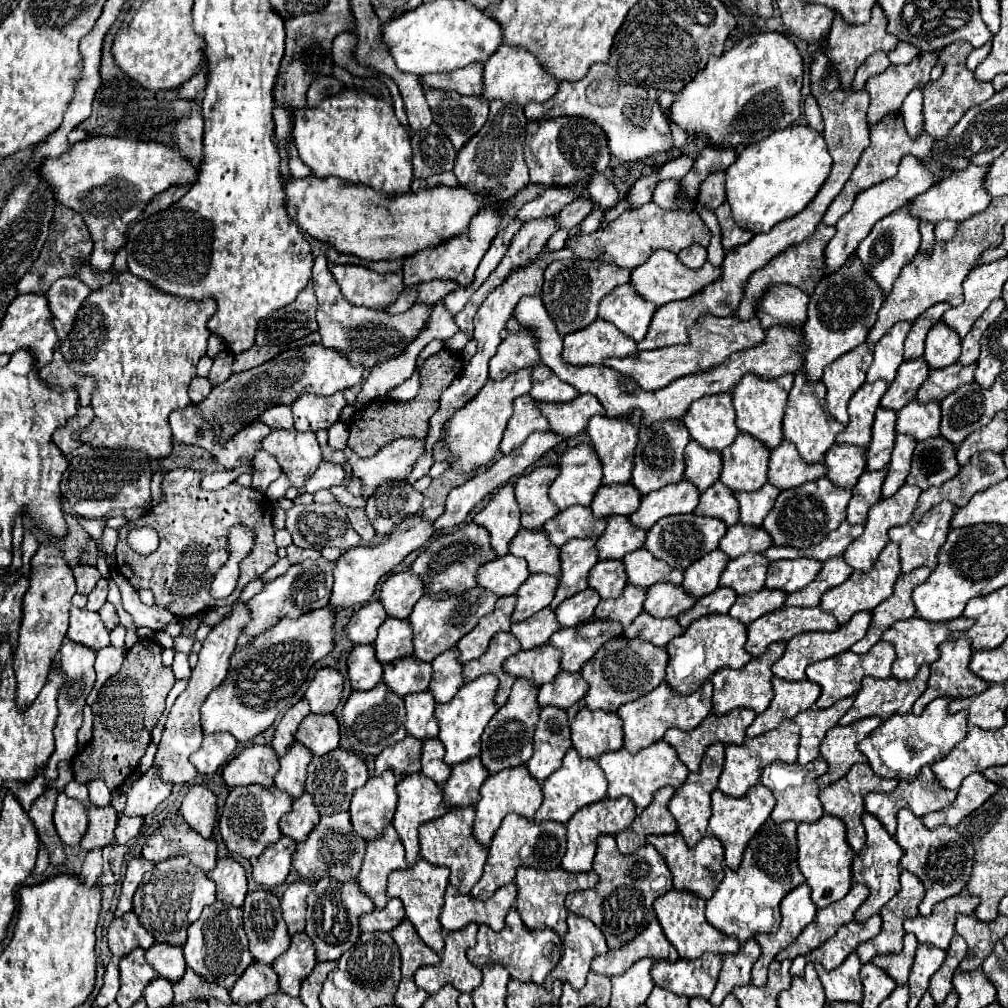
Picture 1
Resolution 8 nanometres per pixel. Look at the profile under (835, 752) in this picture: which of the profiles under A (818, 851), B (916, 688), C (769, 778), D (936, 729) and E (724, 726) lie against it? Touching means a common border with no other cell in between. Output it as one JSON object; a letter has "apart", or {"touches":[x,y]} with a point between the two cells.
{"A":"apart","B":{"touches":[861,719]},"C":{"touches":[823,773]},"D":{"touches":[863,739]},"E":"apart"}

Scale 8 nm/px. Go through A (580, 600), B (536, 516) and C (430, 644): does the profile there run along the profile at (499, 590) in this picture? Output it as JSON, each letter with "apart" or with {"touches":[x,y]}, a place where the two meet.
{"A":"apart","B":"apart","C":{"touches":[488,591]}}

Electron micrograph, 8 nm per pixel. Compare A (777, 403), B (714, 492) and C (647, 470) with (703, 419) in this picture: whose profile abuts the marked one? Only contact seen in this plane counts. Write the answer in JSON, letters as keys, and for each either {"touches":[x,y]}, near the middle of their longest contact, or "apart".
{"A":{"touches":[735,413]},"B":"apart","C":{"touches":[686,429]}}

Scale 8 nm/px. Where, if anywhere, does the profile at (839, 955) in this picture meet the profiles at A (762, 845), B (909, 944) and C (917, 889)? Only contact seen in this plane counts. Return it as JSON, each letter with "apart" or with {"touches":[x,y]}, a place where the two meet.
{"A":"apart","B":"apart","C":{"touches":[875,935]}}

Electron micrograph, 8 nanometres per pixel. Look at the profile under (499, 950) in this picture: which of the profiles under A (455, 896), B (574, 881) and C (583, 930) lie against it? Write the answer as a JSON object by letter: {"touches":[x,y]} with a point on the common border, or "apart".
{"A":{"touches":[495,929]},"B":{"touches":[535,928]},"C":{"touches":[557,961]}}

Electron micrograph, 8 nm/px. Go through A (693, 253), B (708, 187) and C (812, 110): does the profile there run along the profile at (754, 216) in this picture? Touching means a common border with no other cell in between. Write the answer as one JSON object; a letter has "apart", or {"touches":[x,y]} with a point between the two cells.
{"A":"apart","B":{"touches":[724,188]},"C":{"touches":[813,130]}}

